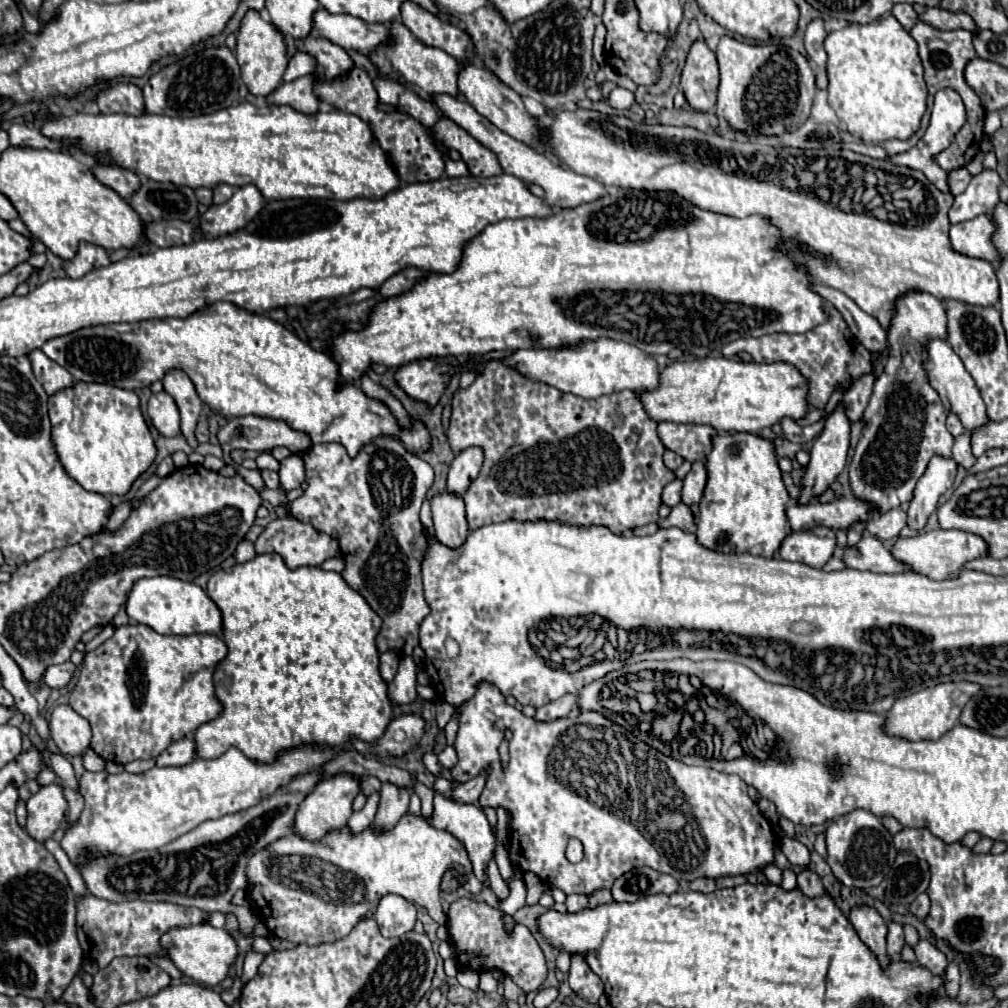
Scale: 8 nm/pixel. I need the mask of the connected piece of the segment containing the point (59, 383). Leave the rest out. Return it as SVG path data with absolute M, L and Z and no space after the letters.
M32 350L28 354L28 358L32 362L32 370L34 370L36 380L44 386L44 390L48 394L54 394L60 388L68 388L76 382L68 370L64 370L60 364L50 360L42 350Z

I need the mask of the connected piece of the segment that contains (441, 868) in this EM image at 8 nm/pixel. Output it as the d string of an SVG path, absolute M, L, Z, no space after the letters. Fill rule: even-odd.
M404 814L404 816L398 820L398 824L396 824L394 828L382 830L382 832L378 832L374 826L368 826L368 828L364 828L360 834L352 834L350 826L342 826L342 828L338 828L338 830L326 832L320 840L314 840L314 842L312 842L312 840L306 840L306 838L300 838L300 836L296 836L296 834L288 834L288 836L282 836L282 838L274 840L274 842L268 844L266 848L262 848L262 850L258 850L256 854L252 854L250 860L248 860L248 864L246 864L246 880L248 880L248 890L250 890L248 902L250 902L250 906L254 908L256 916L260 918L260 922L266 924L266 928L268 928L274 936L278 936L278 938L282 938L282 940L290 940L290 942L294 942L294 944L322 944L322 942L332 942L332 940L344 938L362 918L374 916L379 900L383 896L386 896L386 894L398 894L398 896L402 896L402 898L406 898L406 900L412 900L412 902L416 902L416 904L428 908L430 917L439 925L445 925L447 923L447 915L443 911L440 898L438 898L438 892L440 892L440 878L444 876L446 870L452 870L452 868L458 870L460 874L472 874L472 862L468 860L468 854L464 852L464 846L462 846L450 832L432 828L432 826L426 822L424 816Z

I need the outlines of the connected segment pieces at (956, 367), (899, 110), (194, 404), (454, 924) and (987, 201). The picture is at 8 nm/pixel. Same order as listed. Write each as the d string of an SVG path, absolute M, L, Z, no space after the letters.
M938 338L928 340L926 360L922 362L922 368L926 372L930 386L940 394L940 400L948 402L948 412L954 412L962 420L962 424L968 432L972 432L974 428L984 426L988 422L984 402L980 400L980 392L976 392L972 376L968 376L962 360L956 356L956 352L944 340L938 340Z
M886 16L884 20L866 26L850 24L844 30L830 32L824 46L828 52L830 80L828 104L854 138L860 138L868 144L882 144L892 138L908 140L920 128L920 120L926 112L926 84L922 78L918 44L916 40L912 40L912 36L908 36L904 28L900 28L900 24L896 24L894 16Z
M170 370L166 372L166 376L162 378L164 390L174 398L180 416L182 416L182 434L186 436L188 444L190 440L194 440L194 428L196 422L202 414L202 402L196 394L196 388L192 384L192 380L186 376L186 372L182 370Z
M512 866L516 876L508 882L510 884L510 896L498 904L498 908L490 908L484 902L477 902L470 898L461 898L452 904L448 910L448 932L458 948L458 964L462 970L490 970L500 968L510 976L524 992L536 992L540 984L546 980L546 962L544 954L532 936L532 932L516 924L512 934L506 934L502 924L502 914L514 914L518 908L524 906L526 900L526 884L522 882L522 874L516 866Z
M984 168L980 174L972 176L966 192L954 198L952 208L948 210L948 220L950 224L960 224L966 220L972 220L980 214L988 214L994 206L998 196L998 186L1000 186L1000 176L996 170Z

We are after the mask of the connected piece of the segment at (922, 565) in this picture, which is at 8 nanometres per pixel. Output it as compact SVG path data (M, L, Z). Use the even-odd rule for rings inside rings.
M938 528L938 530L932 530L932 532L918 534L918 536L898 538L890 552L898 562L910 566L912 572L928 576L932 580L944 580L944 578L956 576L968 560L986 556L986 544L984 544L984 540L980 540L980 536L972 536L968 532Z

